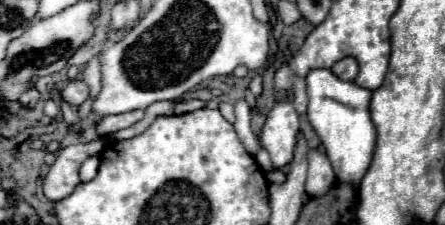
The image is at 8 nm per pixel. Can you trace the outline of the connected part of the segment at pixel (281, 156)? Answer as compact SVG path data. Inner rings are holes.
M287 100L277 102L259 132L259 146L269 152L275 168L283 168L293 160L297 132L299 116L293 104Z

